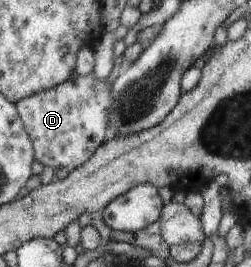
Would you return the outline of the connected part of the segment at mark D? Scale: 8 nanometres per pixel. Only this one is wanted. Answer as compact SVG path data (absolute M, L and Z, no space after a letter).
M77 72L65 83L35 93L17 103L26 132L34 141L39 164L69 170L89 162L94 152L110 137L110 110L113 106L111 87L106 79L97 80L93 73L81 76Z

